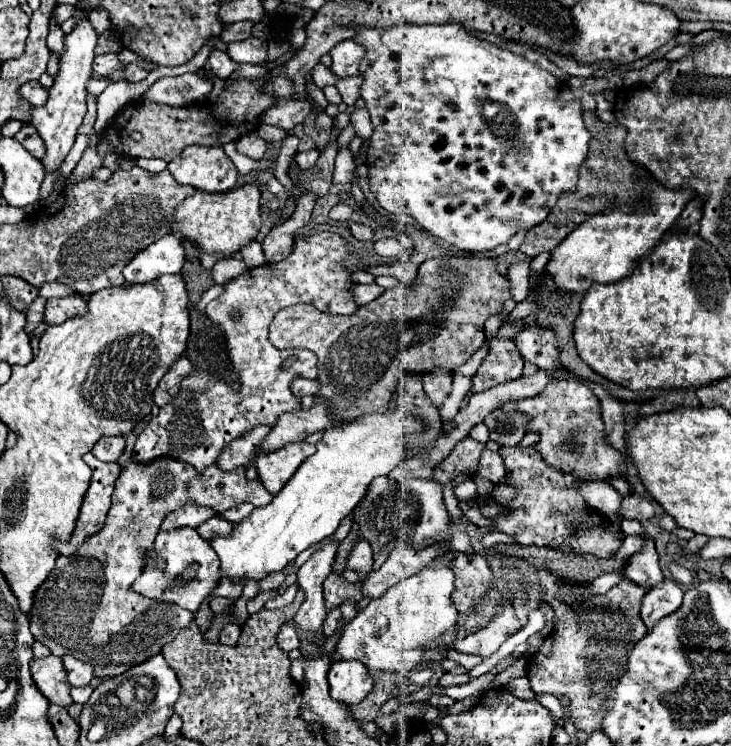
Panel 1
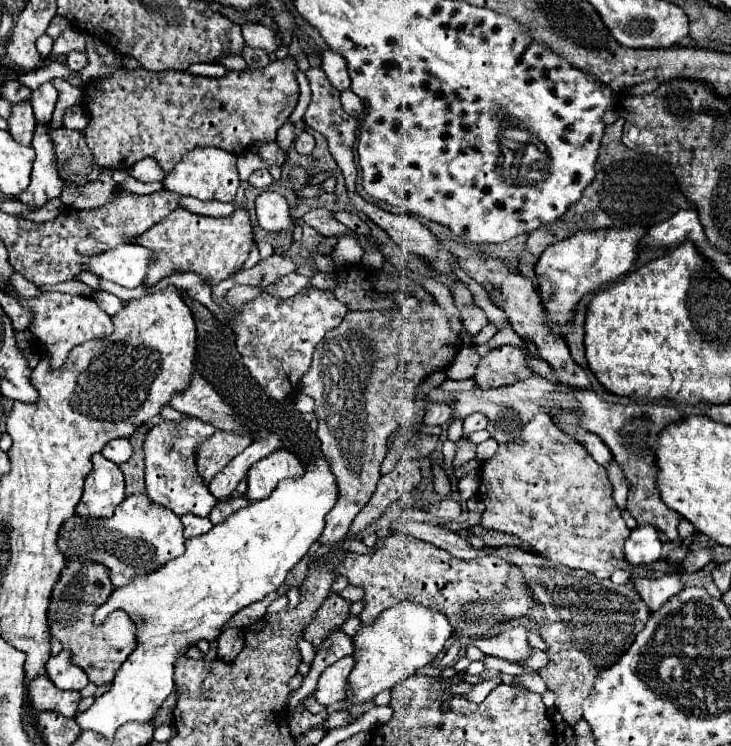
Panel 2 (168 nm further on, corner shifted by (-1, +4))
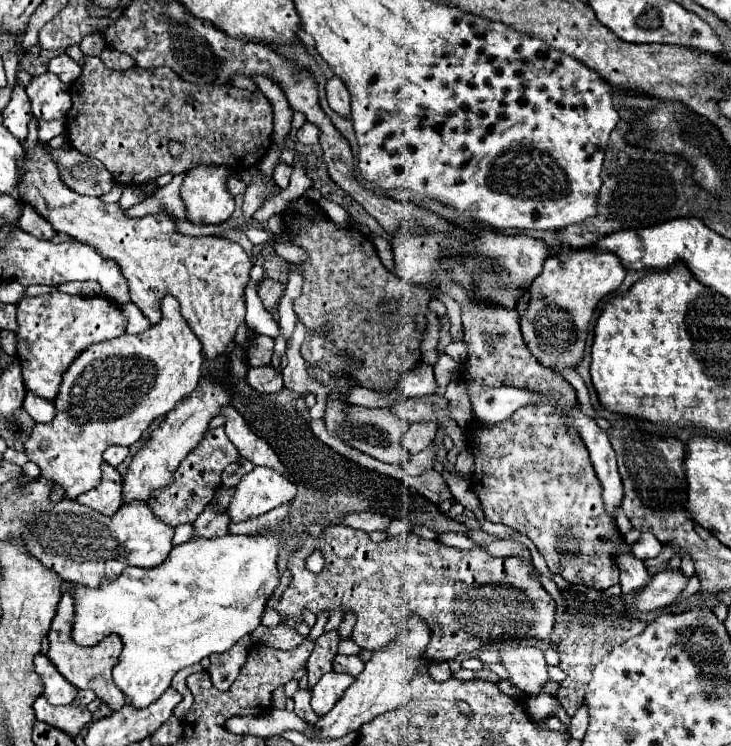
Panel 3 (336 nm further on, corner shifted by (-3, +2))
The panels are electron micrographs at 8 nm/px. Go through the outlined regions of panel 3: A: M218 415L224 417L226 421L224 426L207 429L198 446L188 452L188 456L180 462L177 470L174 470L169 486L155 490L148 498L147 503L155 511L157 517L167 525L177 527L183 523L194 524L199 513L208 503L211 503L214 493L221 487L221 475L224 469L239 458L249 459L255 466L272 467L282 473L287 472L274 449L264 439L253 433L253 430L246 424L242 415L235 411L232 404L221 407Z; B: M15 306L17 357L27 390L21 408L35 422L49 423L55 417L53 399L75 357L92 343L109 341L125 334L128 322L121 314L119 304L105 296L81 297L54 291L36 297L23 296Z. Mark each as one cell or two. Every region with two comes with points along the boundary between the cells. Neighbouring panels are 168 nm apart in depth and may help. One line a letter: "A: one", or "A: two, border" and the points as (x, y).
A: two, border (223, 426), (227, 438), (241, 457)
B: two, border (27, 390), (29, 389), (35, 394), (52, 401)

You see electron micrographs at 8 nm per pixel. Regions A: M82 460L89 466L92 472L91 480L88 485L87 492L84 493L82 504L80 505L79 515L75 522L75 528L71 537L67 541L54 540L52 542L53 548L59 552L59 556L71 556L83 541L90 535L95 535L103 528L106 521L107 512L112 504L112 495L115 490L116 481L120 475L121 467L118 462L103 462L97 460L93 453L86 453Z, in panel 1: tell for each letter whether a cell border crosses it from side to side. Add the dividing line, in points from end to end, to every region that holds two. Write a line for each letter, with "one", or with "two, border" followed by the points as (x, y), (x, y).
A: one

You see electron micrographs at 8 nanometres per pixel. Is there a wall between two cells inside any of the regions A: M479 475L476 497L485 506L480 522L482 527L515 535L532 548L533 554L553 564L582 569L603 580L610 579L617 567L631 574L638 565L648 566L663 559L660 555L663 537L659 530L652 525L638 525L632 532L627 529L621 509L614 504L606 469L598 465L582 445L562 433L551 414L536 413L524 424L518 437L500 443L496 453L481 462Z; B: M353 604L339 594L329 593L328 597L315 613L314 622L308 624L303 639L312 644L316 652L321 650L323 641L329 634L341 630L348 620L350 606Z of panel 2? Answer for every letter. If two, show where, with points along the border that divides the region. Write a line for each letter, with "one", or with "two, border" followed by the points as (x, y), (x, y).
A: two, border (631, 532), (624, 542), (624, 555), (635, 566)
B: one

